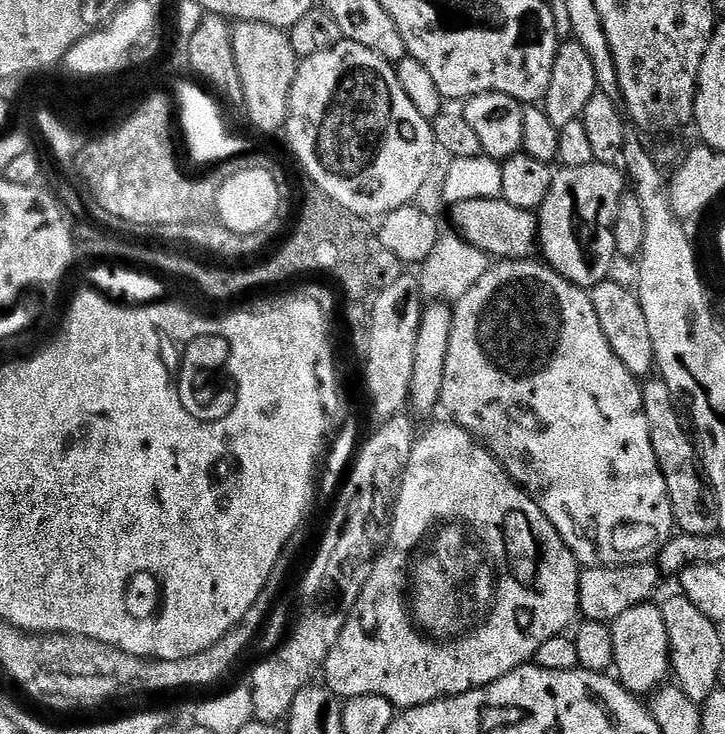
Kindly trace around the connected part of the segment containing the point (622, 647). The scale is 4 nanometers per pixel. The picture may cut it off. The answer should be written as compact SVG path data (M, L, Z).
M649 602L634 606L610 624L616 659L614 672L620 683L633 694L648 691L651 693L659 689L665 683L664 675L669 675L670 672L670 649L664 614L657 605L656 608L654 605L655 603Z

